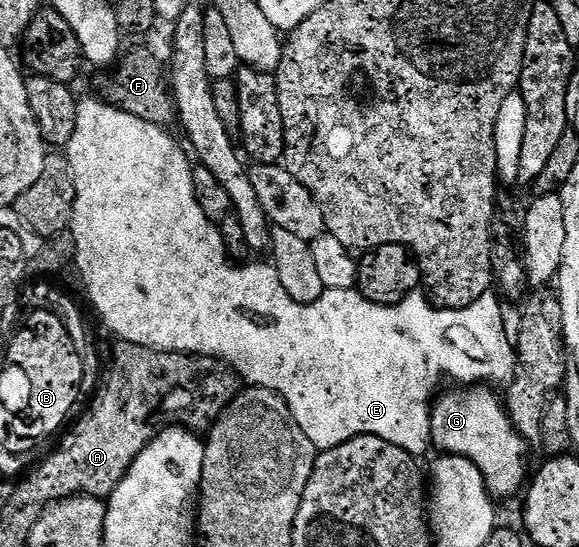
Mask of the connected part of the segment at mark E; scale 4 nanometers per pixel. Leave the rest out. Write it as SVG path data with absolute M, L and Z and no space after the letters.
M81 98L77 102L78 125L74 125L74 137L70 137L66 148L76 186L76 200L70 232L76 242L74 267L80 270L80 275L84 278L84 287L88 290L89 301L96 306L101 321L116 334L117 340L125 339L138 345L157 347L159 351L185 351L187 355L205 355L220 359L227 363L245 384L265 387L279 393L287 401L294 421L298 421L298 429L302 429L302 433L310 437L317 452L334 449L359 435L373 435L382 437L382 441L390 441L390 445L398 445L406 449L406 453L423 457L427 451L430 451L432 442L434 399L432 391L441 390L440 382L443 381L444 375L448 379L453 379L456 382L453 384L456 385L497 385L496 383L507 385L511 383L512 375L516 372L516 353L513 340L510 338L510 331L508 335L507 329L504 328L504 311L500 308L499 301L495 299L495 294L484 295L469 307L463 307L461 311L441 309L420 293L407 295L402 302L383 307L380 303L371 303L356 289L350 291L346 289L324 290L322 297L318 297L318 301L313 303L294 301L288 296L286 289L282 289L282 281L278 281L278 273L271 262L252 263L253 261L248 261L243 264L244 271L235 271L237 268L228 258L219 226L208 220L206 213L202 213L202 205L198 205L194 197L193 160L183 146L180 148L176 144L175 137L168 135L172 133L150 121L142 121L142 117L134 117L120 110L119 107L105 105L99 98L96 99Z

